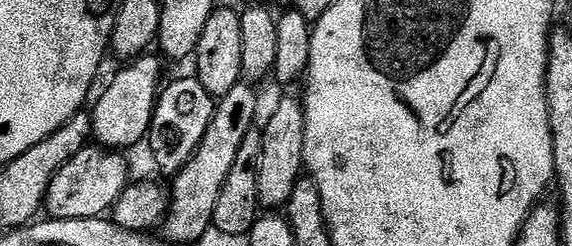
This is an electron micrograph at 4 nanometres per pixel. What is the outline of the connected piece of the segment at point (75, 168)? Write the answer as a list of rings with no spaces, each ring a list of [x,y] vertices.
[[[88,144],[83,147],[49,184],[45,210],[53,218],[97,218],[106,215],[129,185],[127,162],[120,151],[103,144]]]

